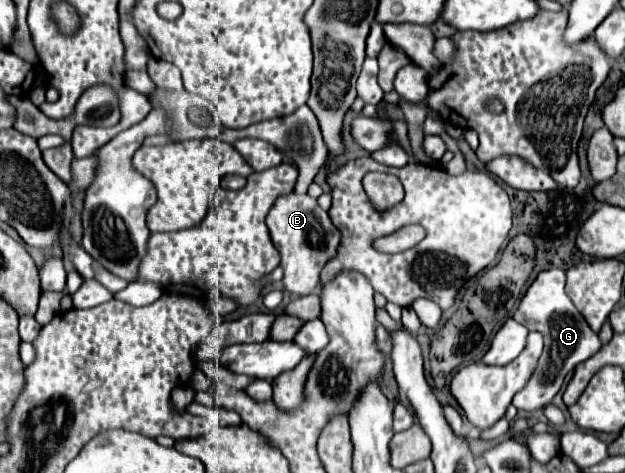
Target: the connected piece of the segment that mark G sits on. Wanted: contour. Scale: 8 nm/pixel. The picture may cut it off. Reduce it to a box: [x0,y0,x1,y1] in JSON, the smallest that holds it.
[513,268,601,412]

